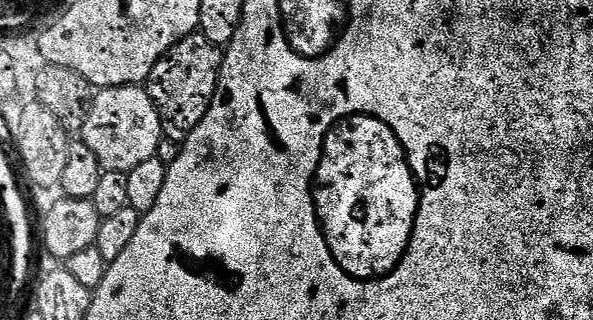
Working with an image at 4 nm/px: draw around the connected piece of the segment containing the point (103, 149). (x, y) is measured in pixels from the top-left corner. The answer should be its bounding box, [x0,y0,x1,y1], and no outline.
[79,86,163,172]

